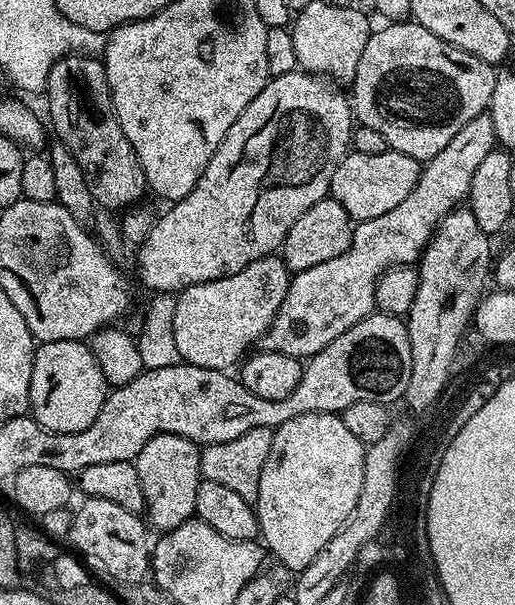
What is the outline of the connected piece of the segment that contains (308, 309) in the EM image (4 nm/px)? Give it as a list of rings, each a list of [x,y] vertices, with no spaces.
[[[484,112],[469,120],[469,124],[420,169],[413,192],[409,192],[393,212],[358,223],[349,248],[345,248],[341,256],[300,270],[292,277],[285,300],[281,300],[277,316],[273,316],[273,324],[269,324],[262,336],[262,349],[306,360],[333,344],[341,332],[349,332],[353,324],[369,316],[375,310],[379,277],[394,266],[418,263],[439,221],[466,199],[477,164],[481,164],[496,146],[490,113]]]

